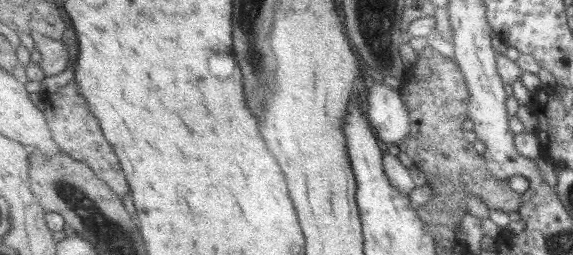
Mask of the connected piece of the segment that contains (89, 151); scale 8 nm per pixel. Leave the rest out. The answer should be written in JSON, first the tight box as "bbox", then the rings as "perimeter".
{"bbox":[43,78,129,197],"perimeter":[[[72,78],[63,88],[59,89],[54,96],[43,94],[48,104],[43,107],[54,138],[61,146],[63,152],[71,157],[90,165],[97,175],[104,179],[121,197],[129,193],[129,181],[125,177],[125,170],[122,167],[119,156],[113,147],[109,145],[109,140],[105,139],[104,130],[100,120],[93,115],[92,107],[88,106],[88,100],[80,94],[80,87]]]}

